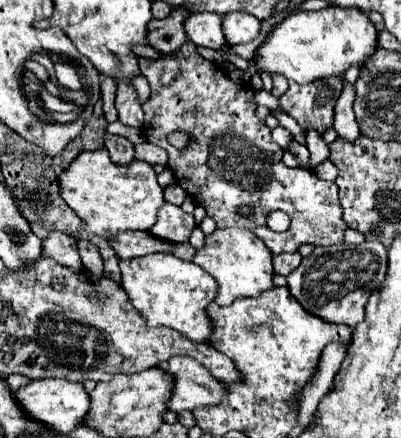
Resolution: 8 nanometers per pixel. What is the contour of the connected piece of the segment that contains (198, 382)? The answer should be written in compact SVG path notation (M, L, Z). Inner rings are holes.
M174 355L172 359L160 363L160 369L176 377L172 401L168 403L168 409L176 413L186 409L194 411L200 407L214 407L228 397L226 385L188 355Z

